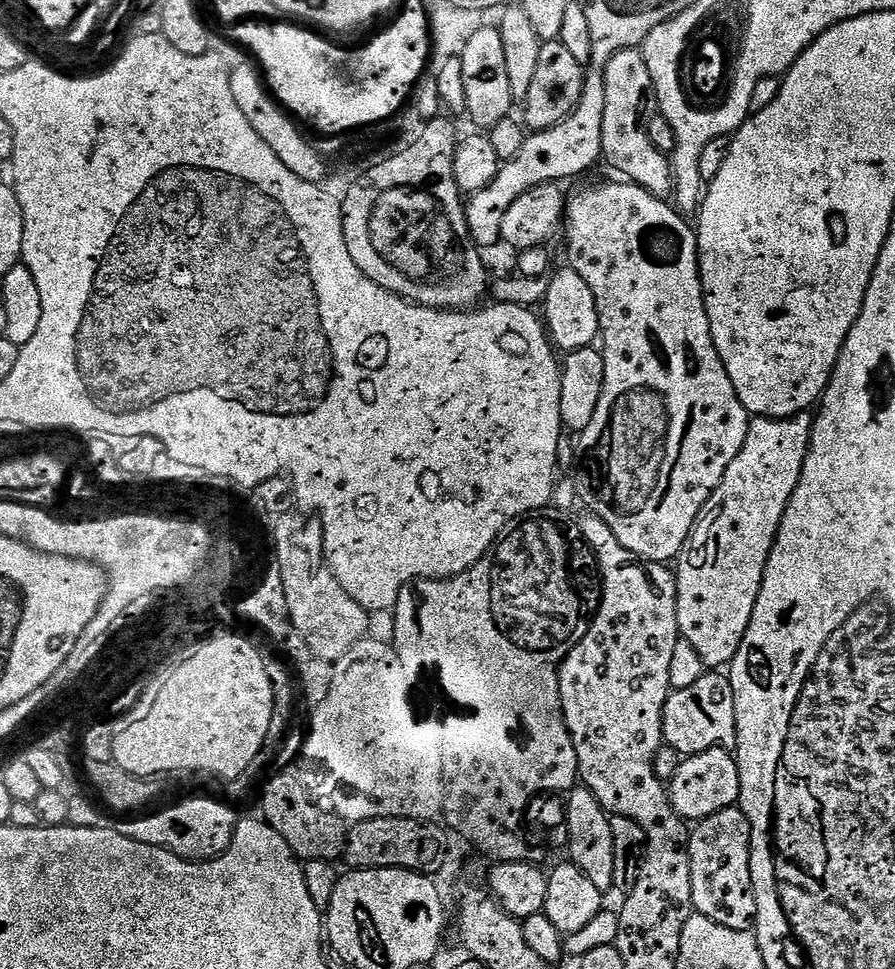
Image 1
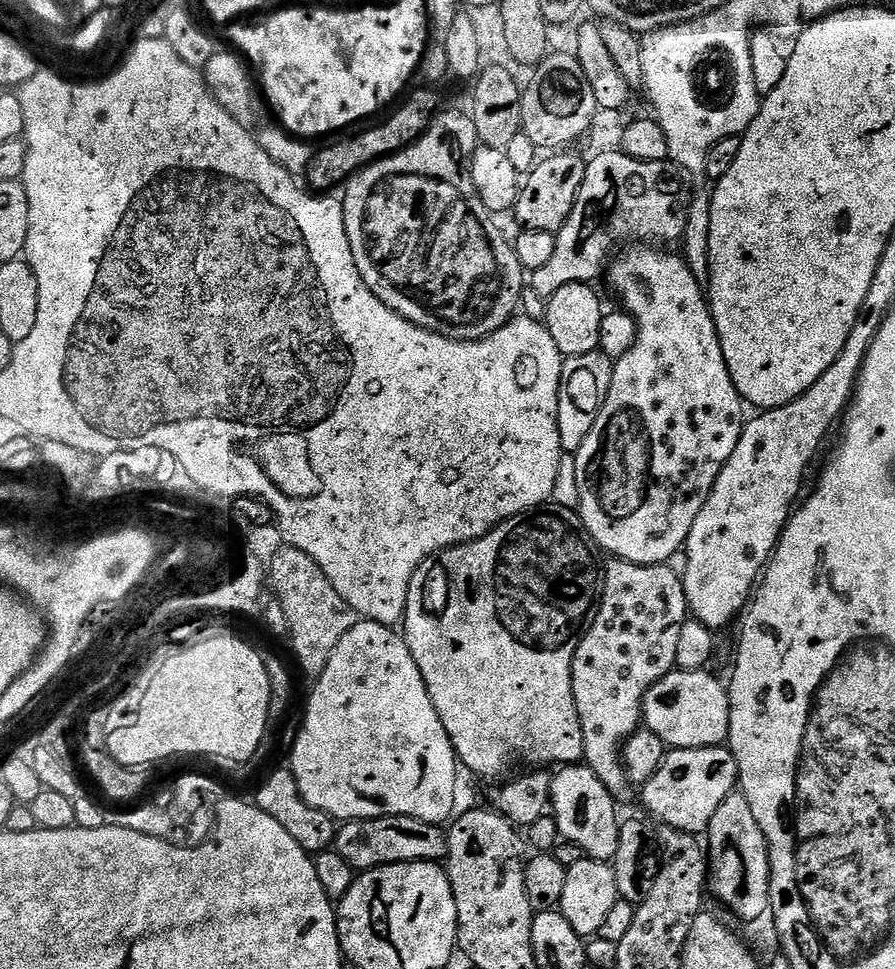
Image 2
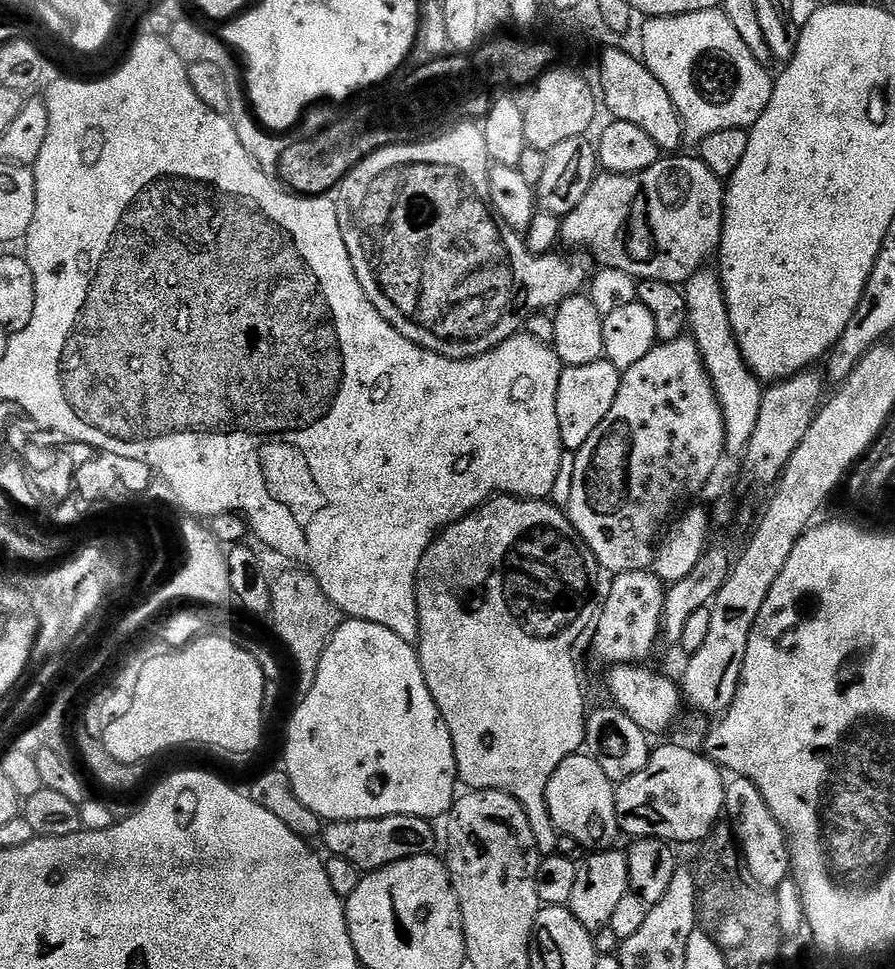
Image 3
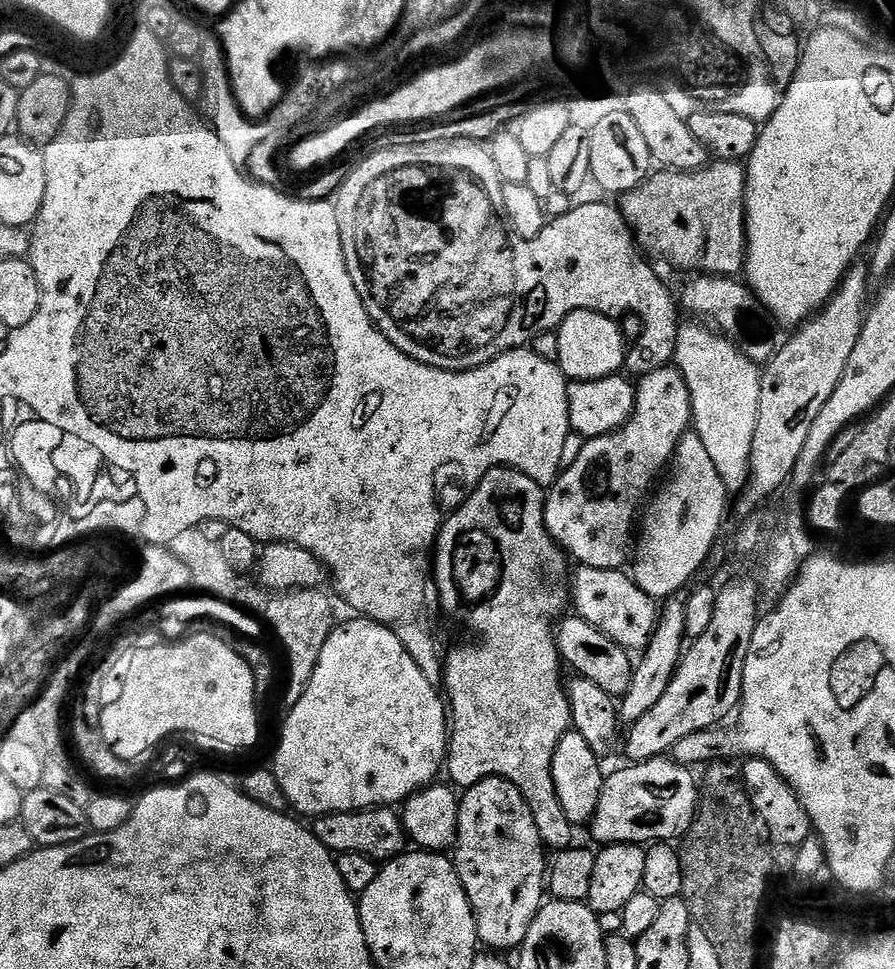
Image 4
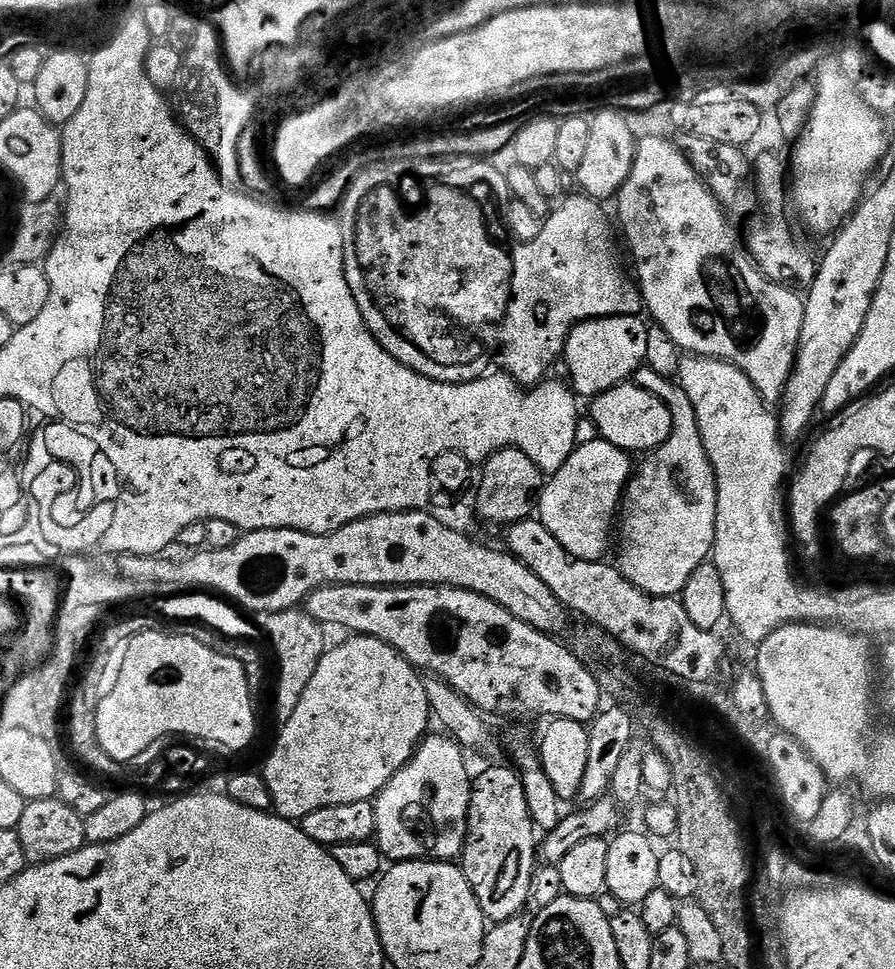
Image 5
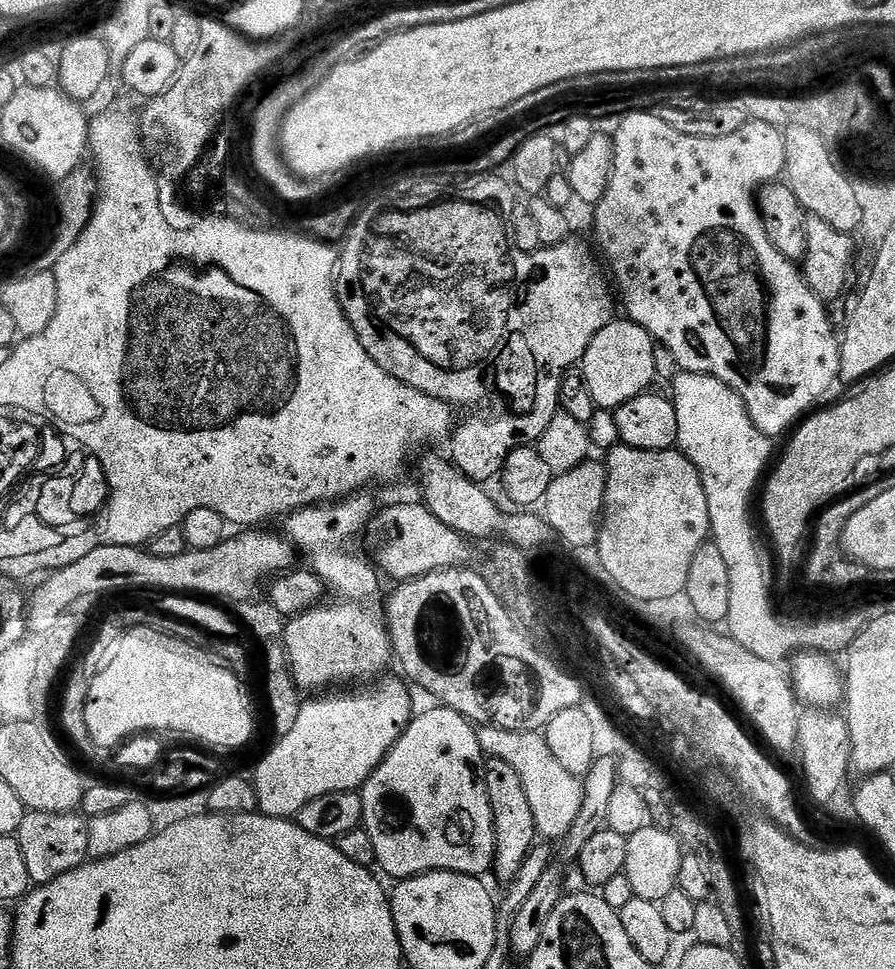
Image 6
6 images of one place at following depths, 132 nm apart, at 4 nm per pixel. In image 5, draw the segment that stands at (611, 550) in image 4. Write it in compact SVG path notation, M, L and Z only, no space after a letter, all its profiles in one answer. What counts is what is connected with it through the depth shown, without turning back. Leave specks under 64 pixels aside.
M600 440L581 444L570 454L562 470L551 473L540 492L539 520L558 542L562 542L568 553L580 560L605 559L604 551L608 548L608 539L611 536L613 539L614 521L621 511L624 493L634 472L633 465L620 464L623 460L626 460L625 453L612 444Z

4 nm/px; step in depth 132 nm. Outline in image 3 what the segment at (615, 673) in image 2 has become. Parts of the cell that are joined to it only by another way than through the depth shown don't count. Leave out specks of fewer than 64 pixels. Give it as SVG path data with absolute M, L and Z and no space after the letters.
M655 571L618 572L611 577L612 585L608 588L608 597L603 597L598 608L598 615L594 621L592 636L592 652L602 659L613 664L635 664L644 662L648 655L656 648L656 643L661 643L662 629L664 627L664 593L666 585Z

